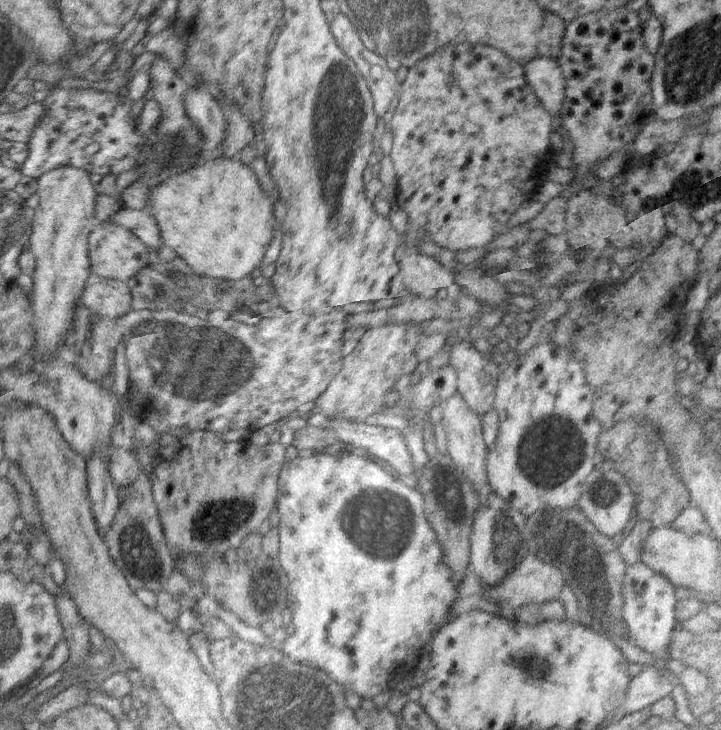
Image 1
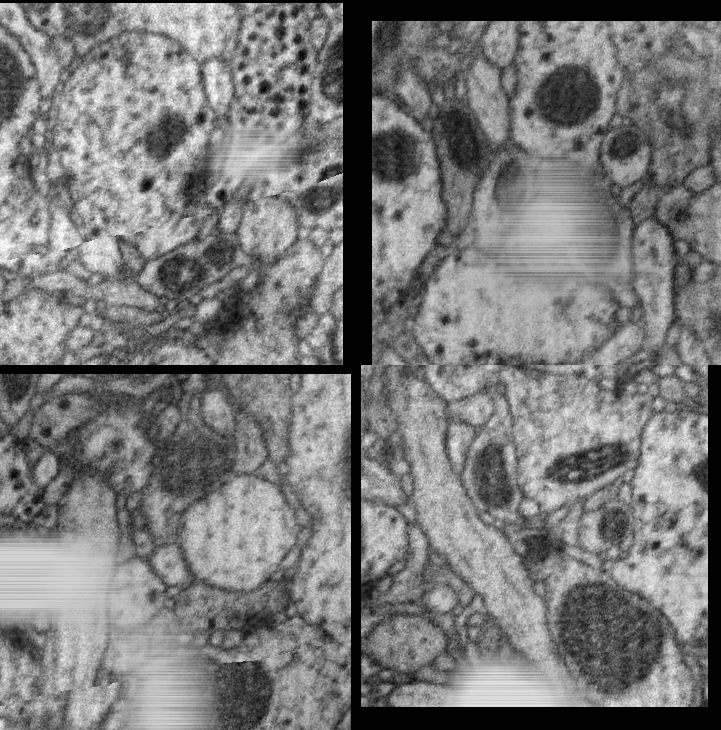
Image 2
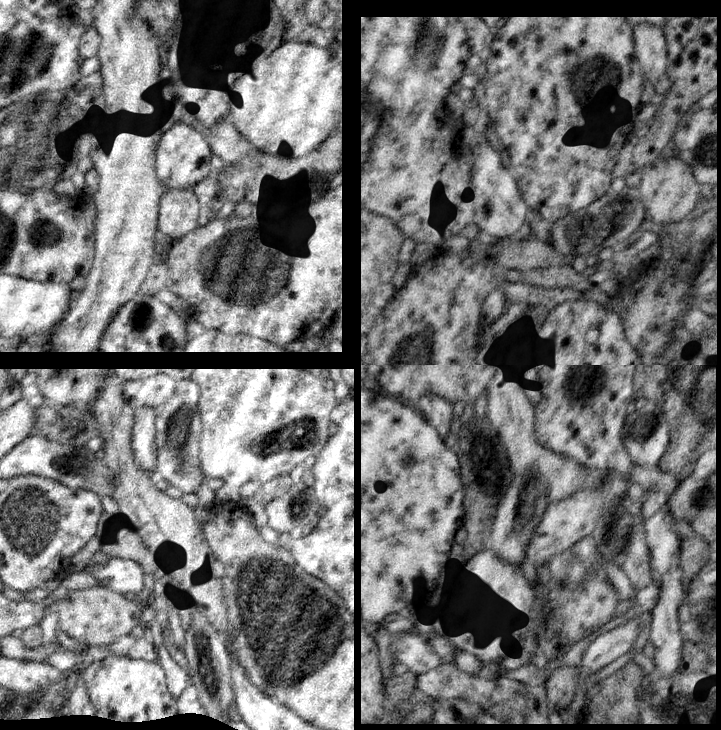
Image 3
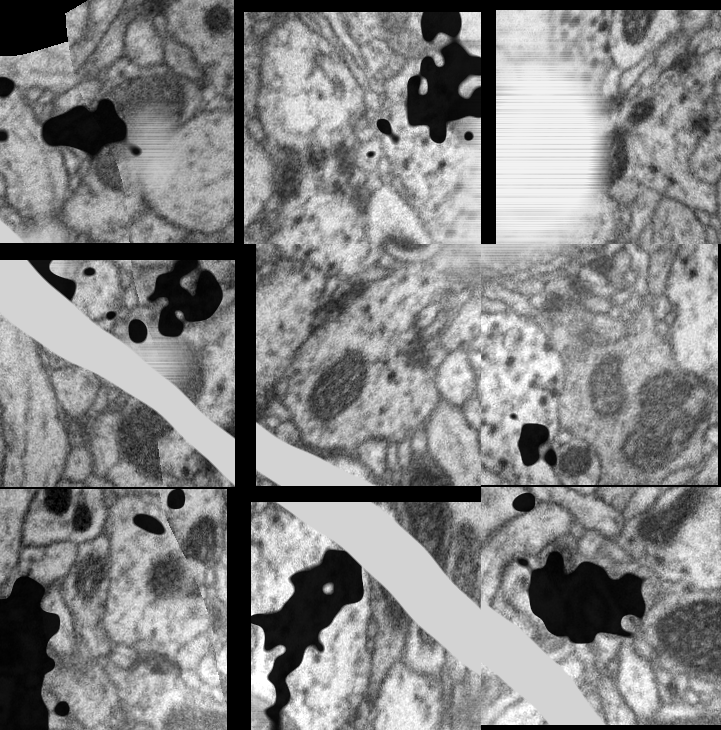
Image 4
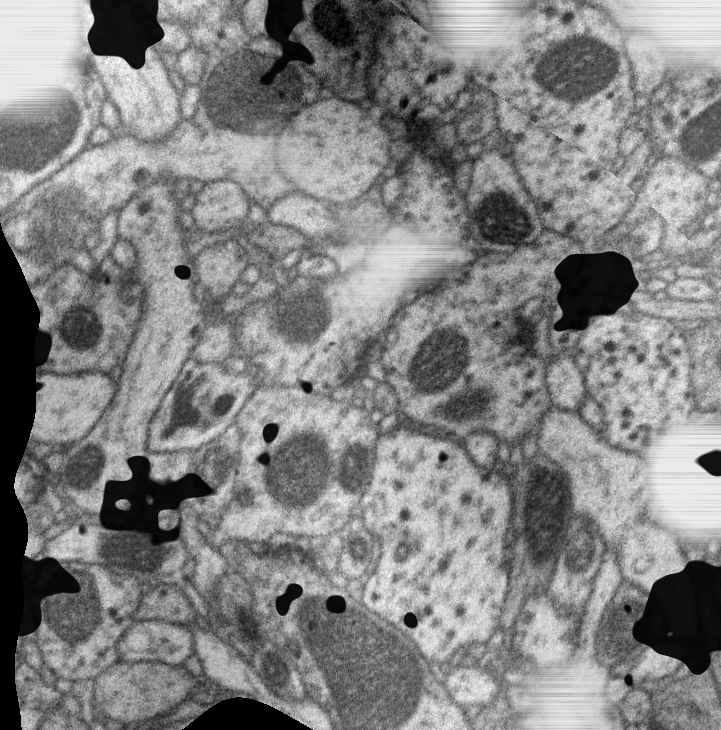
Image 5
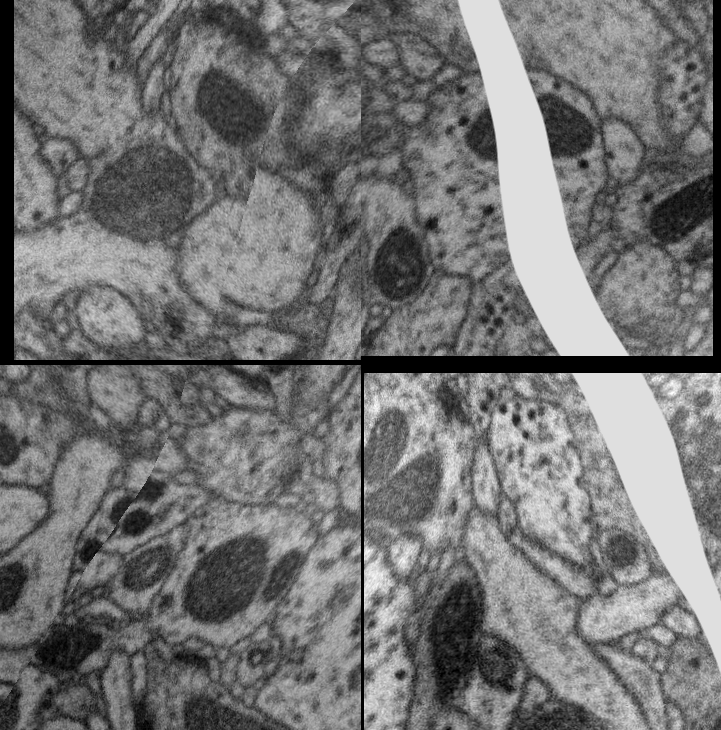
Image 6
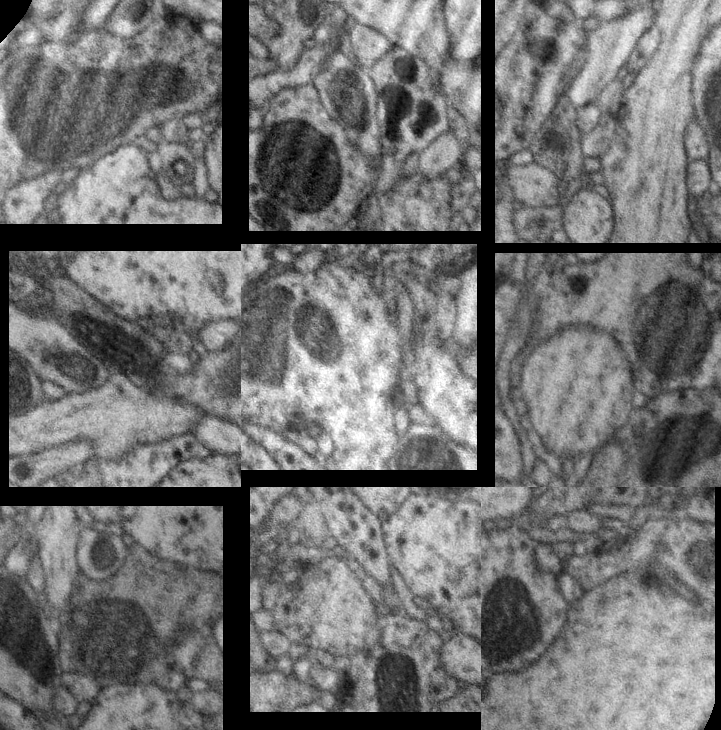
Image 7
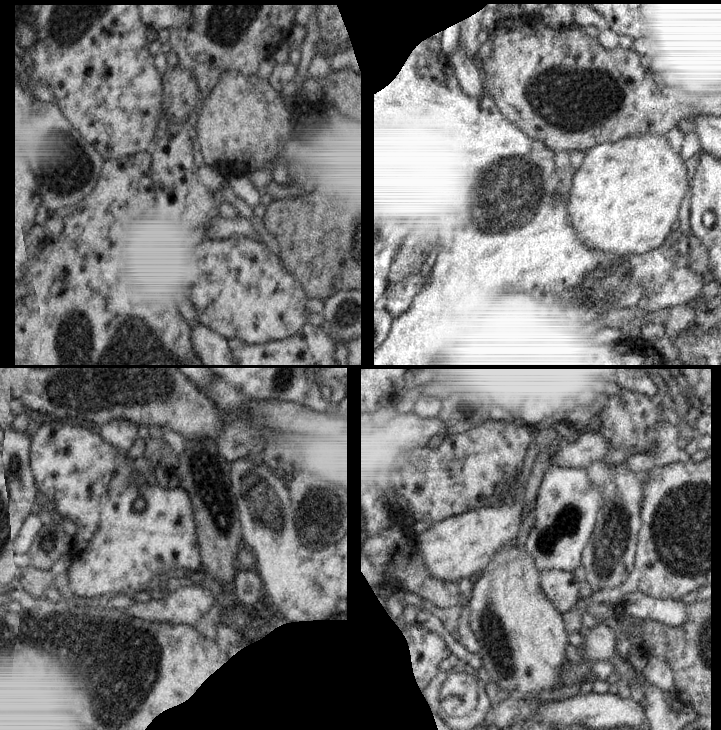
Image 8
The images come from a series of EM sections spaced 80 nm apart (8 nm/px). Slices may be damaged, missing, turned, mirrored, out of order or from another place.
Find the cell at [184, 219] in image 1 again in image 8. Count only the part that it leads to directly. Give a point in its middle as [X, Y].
[624, 198]

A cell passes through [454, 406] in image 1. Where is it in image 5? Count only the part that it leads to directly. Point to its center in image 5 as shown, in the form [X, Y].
[611, 486]

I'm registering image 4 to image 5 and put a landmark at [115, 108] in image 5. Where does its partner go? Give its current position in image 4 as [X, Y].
[5, 181]

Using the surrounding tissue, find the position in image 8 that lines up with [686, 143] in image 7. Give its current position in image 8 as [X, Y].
[389, 329]

